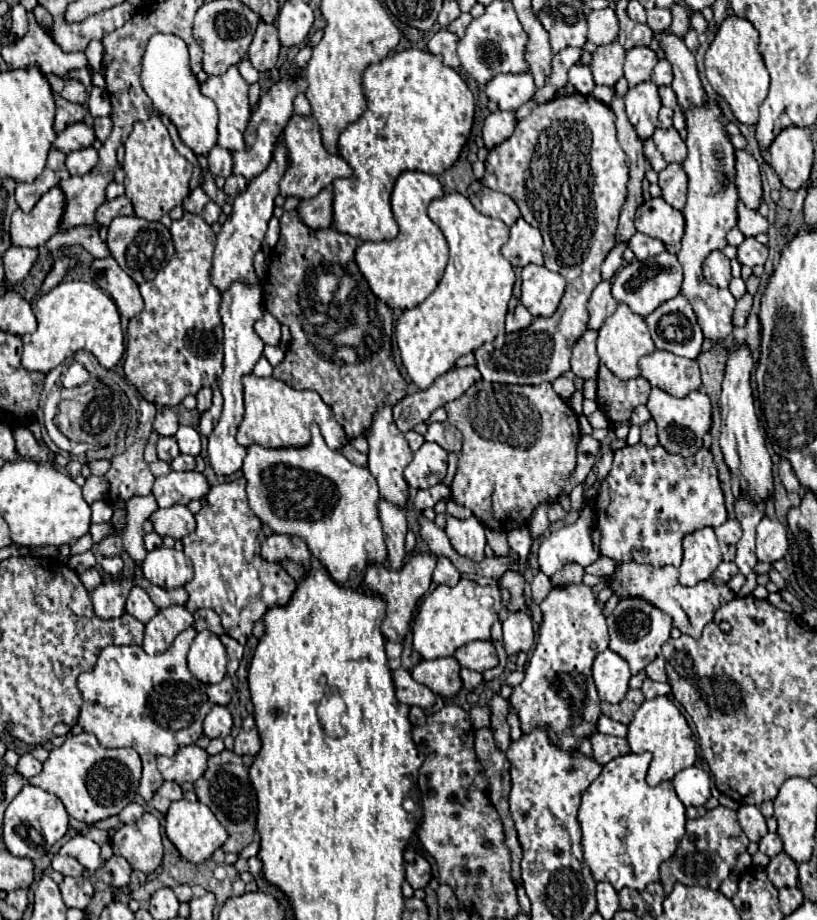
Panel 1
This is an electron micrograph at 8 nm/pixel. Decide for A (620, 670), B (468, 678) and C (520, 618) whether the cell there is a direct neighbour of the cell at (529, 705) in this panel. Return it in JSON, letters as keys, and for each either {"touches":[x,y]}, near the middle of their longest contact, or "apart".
{"A":{"touches":[592,674]},"B":"apart","C":{"touches":[535,640]}}

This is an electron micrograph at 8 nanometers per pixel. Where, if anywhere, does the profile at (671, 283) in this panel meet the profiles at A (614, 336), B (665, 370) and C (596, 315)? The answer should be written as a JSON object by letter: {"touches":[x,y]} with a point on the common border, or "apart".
{"A":{"touches":[631,309]},"B":"apart","C":{"touches":[612,294]}}

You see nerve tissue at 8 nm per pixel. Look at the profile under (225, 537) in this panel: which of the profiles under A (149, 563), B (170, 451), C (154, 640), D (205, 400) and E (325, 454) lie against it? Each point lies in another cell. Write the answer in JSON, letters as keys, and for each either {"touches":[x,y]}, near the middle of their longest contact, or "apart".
{"A":{"touches":[191,564]},"B":"apart","C":{"touches":[187,609]},"D":"apart","E":{"touches":[247,500]}}

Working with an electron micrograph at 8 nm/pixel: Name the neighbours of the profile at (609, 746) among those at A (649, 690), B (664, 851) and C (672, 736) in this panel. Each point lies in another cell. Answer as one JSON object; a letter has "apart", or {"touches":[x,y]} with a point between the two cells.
{"A":"apart","B":{"touches":[615,758]},"C":{"touches":[627,744]}}

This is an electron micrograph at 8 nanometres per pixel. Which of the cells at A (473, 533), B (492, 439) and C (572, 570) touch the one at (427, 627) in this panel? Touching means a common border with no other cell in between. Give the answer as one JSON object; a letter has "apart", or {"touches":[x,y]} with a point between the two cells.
{"A":"apart","B":"apart","C":"apart"}

